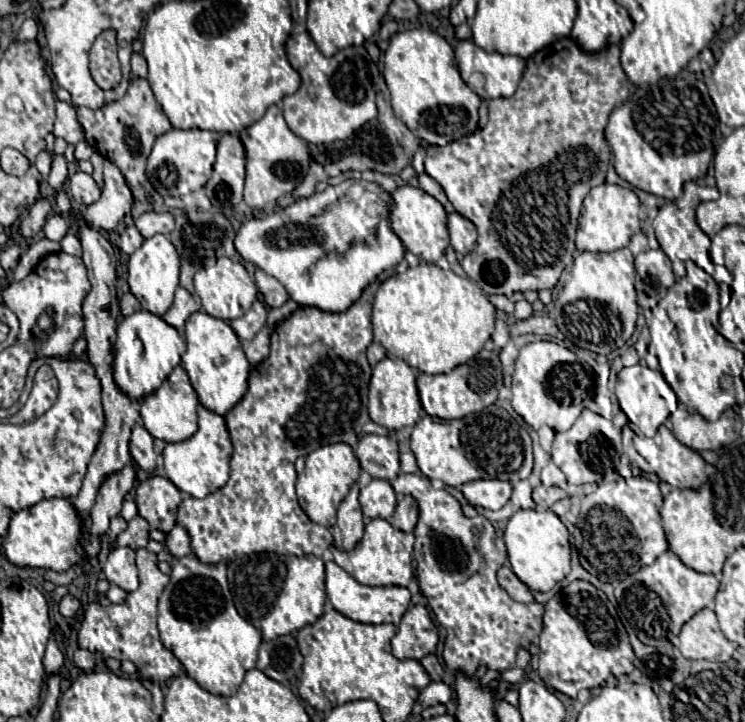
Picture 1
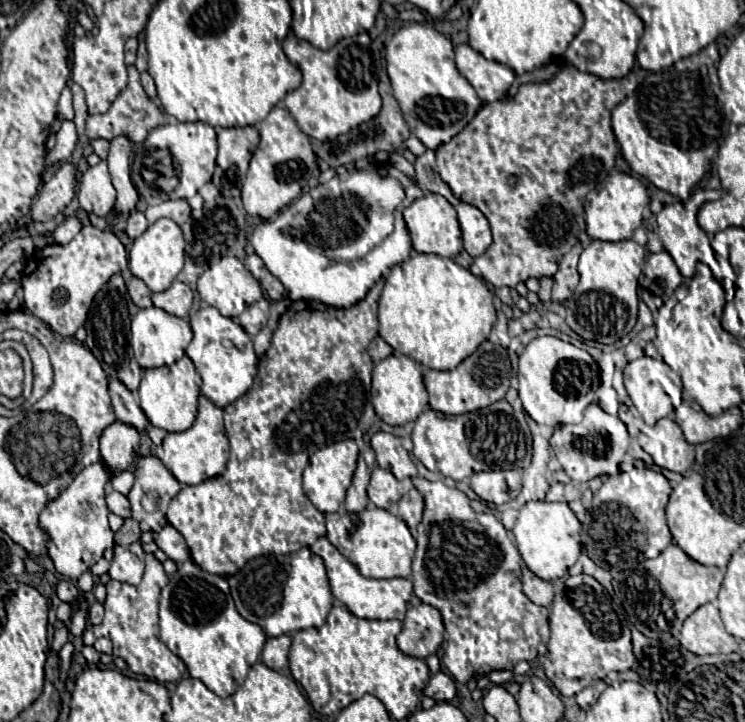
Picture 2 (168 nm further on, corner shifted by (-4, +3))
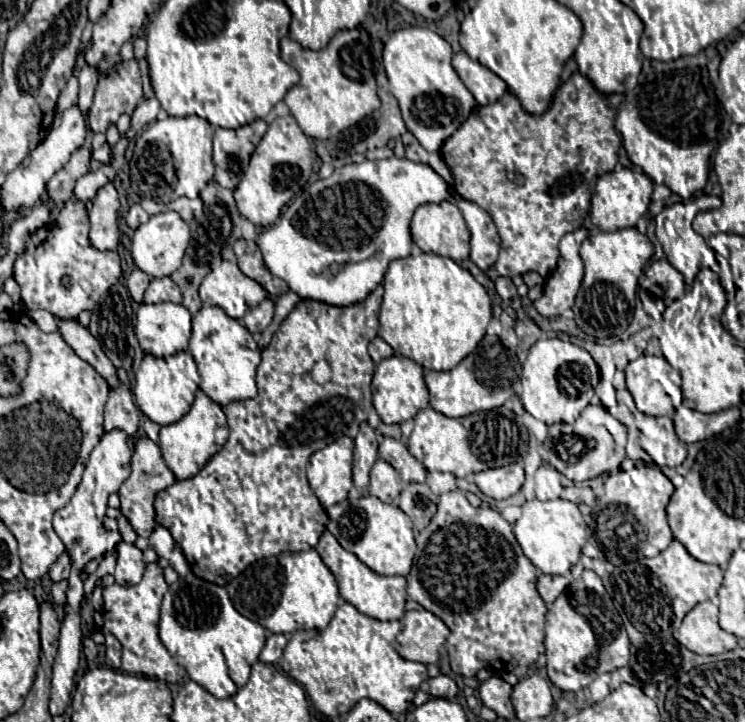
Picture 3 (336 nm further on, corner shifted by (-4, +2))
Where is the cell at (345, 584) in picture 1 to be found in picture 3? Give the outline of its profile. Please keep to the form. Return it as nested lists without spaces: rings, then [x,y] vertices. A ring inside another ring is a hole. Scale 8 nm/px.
[[[325,531],[317,543],[317,553],[321,555],[323,563],[333,571],[333,575],[337,577],[339,583],[339,595],[351,603],[353,607],[357,607],[363,615],[379,619],[379,621],[391,621],[391,619],[403,619],[405,615],[405,599],[407,599],[407,581],[401,575],[393,575],[393,577],[385,577],[379,575],[375,571],[371,571],[363,561],[359,561],[357,555],[345,551],[337,539]]]

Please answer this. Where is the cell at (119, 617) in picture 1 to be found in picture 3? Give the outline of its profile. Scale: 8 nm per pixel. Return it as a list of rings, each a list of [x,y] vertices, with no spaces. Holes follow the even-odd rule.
[[[157,563],[147,565],[145,575],[137,587],[121,587],[117,583],[105,587],[103,589],[105,625],[100,630],[103,633],[113,633],[123,645],[121,671],[133,675],[145,675],[149,679],[159,679],[167,683],[181,683],[187,673],[181,665],[175,663],[175,659],[169,655],[169,651],[165,649],[165,645],[157,635],[159,609],[165,591],[167,591],[167,583],[163,579],[163,569]]]

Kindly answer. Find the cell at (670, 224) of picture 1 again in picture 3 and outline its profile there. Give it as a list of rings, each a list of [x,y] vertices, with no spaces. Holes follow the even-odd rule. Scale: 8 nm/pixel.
[[[702,194],[699,197],[693,198],[688,202],[678,202],[671,207],[665,207],[661,211],[661,215],[655,217],[655,223],[657,223],[657,239],[659,243],[663,245],[663,251],[665,251],[665,257],[667,261],[685,277],[685,283],[687,285],[693,285],[693,279],[697,275],[697,271],[701,269],[701,252],[707,250],[708,247],[705,239],[693,231],[691,227],[691,221],[693,217],[700,211],[717,209],[721,207],[722,200],[717,196]]]

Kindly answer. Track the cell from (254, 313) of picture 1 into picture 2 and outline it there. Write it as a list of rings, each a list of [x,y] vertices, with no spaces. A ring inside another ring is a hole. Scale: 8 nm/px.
[[[259,300],[253,306],[247,306],[245,312],[239,316],[239,324],[245,328],[249,336],[255,336],[263,328],[263,324],[267,322],[267,310],[269,310],[269,302]]]

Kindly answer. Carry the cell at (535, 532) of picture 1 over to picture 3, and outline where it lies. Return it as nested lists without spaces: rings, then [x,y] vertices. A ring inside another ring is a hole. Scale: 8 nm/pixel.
[[[531,499],[523,505],[523,515],[513,525],[515,537],[529,561],[547,575],[567,575],[581,557],[581,547],[587,541],[587,527],[575,503],[565,499],[539,501]]]

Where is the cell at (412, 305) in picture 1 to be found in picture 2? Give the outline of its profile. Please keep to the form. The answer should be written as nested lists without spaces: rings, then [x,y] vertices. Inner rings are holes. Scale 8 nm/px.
[[[417,254],[407,262],[393,266],[379,298],[379,336],[393,350],[433,370],[453,370],[489,338],[495,322],[497,314],[487,286],[483,286],[467,268],[437,254]]]

